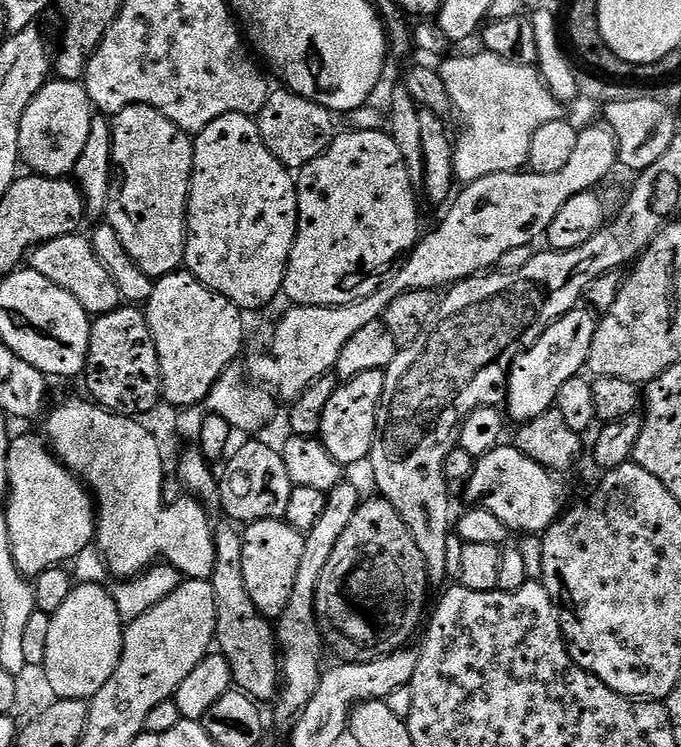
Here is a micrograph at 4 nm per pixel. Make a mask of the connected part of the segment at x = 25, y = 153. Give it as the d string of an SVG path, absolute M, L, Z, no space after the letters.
M59 78L46 83L22 114L18 134L21 161L25 165L28 163L37 176L71 177L76 171L78 158L82 158L82 150L86 150L93 119L94 105L83 83Z

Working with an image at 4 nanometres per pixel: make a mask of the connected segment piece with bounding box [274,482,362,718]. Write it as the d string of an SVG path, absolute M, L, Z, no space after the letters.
M347 482L337 484L326 497L322 518L318 518L318 522L314 522L312 529L304 536L302 562L298 562L294 590L290 590L290 598L274 624L278 655L282 661L282 687L278 693L278 705L280 704L281 714L289 718L295 717L307 706L320 685L320 655L324 648L320 645L320 624L316 621L316 591L320 585L322 570L330 560L330 554L334 554L334 546L338 546L338 538L342 538L346 526L350 526L350 518L354 518L362 503L359 490Z

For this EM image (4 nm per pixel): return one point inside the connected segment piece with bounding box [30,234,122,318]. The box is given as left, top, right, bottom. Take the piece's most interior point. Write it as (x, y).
(70, 262)

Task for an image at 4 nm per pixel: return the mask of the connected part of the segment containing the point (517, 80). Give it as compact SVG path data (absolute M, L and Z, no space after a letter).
M480 50L477 56L456 56L438 68L442 82L452 99L452 107L464 119L468 127L465 134L454 148L454 160L457 165L464 164L464 169L459 169L458 176L461 181L471 182L480 180L495 172L515 172L523 169L528 163L530 142L534 139L534 130L538 126L546 126L546 122L561 119L562 104L556 100L543 78L535 67L526 65L512 65L508 61L495 56L487 50Z

